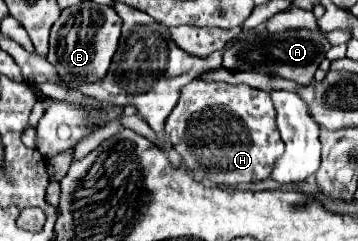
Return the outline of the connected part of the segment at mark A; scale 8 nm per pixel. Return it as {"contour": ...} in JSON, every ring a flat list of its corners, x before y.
{"contour":[[243,30,239,34,239,38,227,50,223,50,221,68,227,68,231,72,247,70,247,72,275,74,281,78,291,78,301,84,309,84,329,48,331,48,331,44,321,31,287,30,287,32,281,32,275,36,269,32]]}

